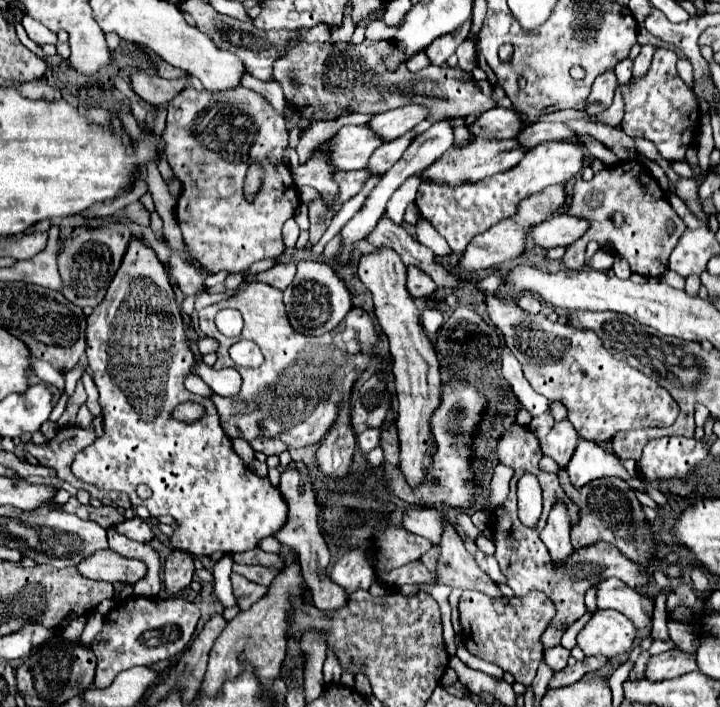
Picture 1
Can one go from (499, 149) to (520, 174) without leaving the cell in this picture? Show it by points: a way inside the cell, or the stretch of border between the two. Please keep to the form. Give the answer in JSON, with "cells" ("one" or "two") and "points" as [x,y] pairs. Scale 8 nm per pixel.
{"cells":"two","points":[[427,182],[451,187],[478,182],[478,180],[489,178],[494,174],[511,170],[522,160],[527,149]]}

